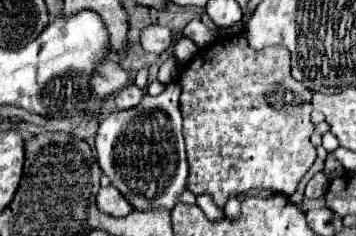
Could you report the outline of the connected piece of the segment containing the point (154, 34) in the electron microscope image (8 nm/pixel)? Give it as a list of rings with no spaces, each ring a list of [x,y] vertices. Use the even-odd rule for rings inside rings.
[[[150,25],[142,31],[140,35],[142,47],[148,53],[156,53],[162,55],[164,51],[168,51],[172,47],[172,31],[168,27],[160,27],[160,25]]]

